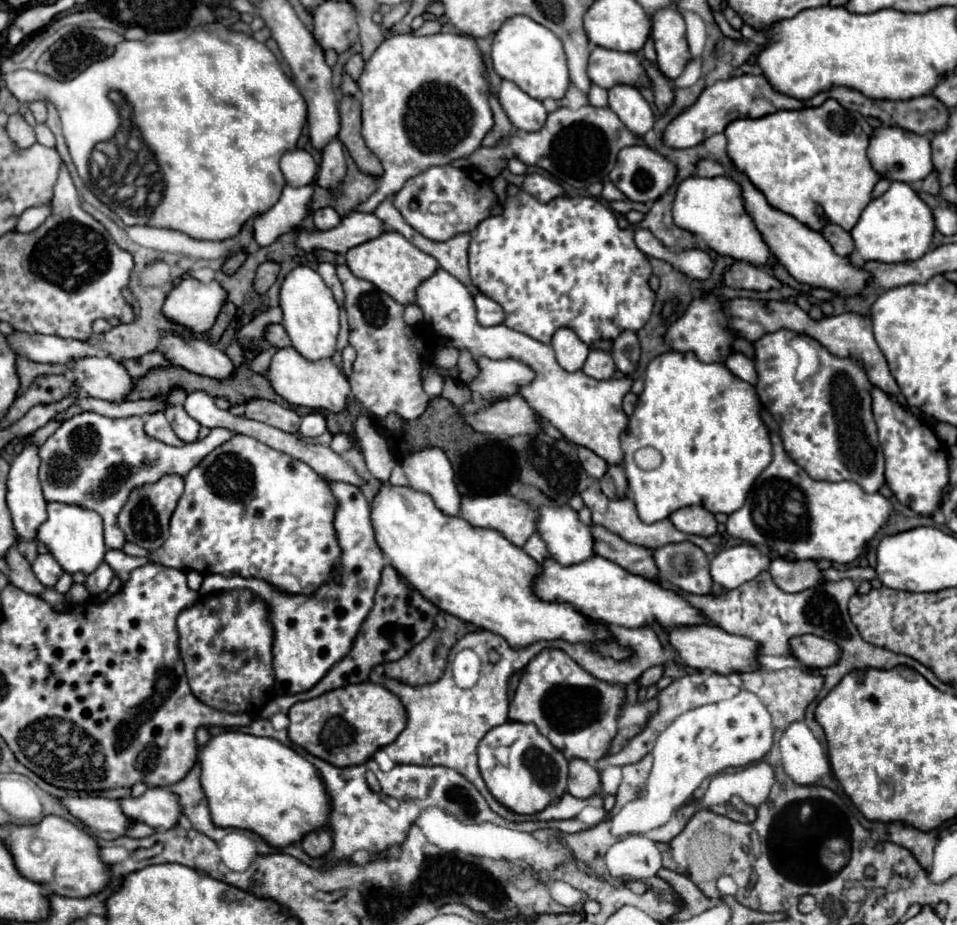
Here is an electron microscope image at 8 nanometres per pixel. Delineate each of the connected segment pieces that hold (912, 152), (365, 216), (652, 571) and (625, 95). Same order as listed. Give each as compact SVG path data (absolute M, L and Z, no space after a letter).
M879 127L875 135L871 137L869 151L867 151L873 169L891 181L903 181L903 183L915 183L925 179L933 171L933 153L931 153L931 141L925 135L915 135L905 129L897 127Z
M349 213L341 219L341 223L329 231L319 233L307 233L305 229L299 229L297 245L303 251L315 251L315 249L329 249L333 253L345 255L351 247L357 247L365 241L371 241L385 233L385 223L373 215L373 213Z
M593 525L593 541L595 541L595 555L621 565L629 573L653 581L659 579L659 569L649 549L641 549L641 545L629 545L627 541L621 541L621 537L613 537L613 533L601 529L599 525Z
M615 85L609 89L609 107L635 137L643 137L653 129L653 111L637 87Z

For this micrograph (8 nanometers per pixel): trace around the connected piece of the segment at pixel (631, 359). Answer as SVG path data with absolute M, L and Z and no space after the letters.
M621 333L621 337L617 337L613 341L613 361L617 365L617 369L625 375L633 375L639 363L639 339L635 333Z

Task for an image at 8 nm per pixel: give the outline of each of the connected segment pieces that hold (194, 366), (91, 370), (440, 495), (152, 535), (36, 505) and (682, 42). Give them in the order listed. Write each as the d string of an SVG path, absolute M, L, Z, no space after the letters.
M163 335L161 345L165 349L165 357L173 365L179 365L191 373L225 381L235 371L235 365L225 355L225 351L221 351L217 345L211 345L205 339L189 341L173 335Z
M85 357L85 361L75 361L71 365L71 373L89 397L111 403L125 401L135 387L135 379L127 369L111 357Z
M437 447L409 453L403 461L403 471L409 479L409 485L421 493L427 493L437 509L445 515L455 517L461 509L461 495L457 493L453 481L453 467L445 453Z
M161 477L161 481L153 483L153 485L143 485L141 489L135 489L129 497L129 501L125 503L125 509L121 509L119 513L119 525L125 531L127 541L147 549L147 551L155 551L159 549L167 537L169 537L169 521L171 515L179 503L183 495L183 479L181 477Z
M25 447L11 463L11 471L7 479L7 507L11 511L11 521L17 531L17 537L25 541L33 541L37 537L39 527L47 521L47 503L41 493L39 465L41 465L41 459L37 455L37 447Z
M673 7L657 11L653 15L651 39L657 51L659 71L669 79L677 79L685 71L685 65L691 61L683 17Z

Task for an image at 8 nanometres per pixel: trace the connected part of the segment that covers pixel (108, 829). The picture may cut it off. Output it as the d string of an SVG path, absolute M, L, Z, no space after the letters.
M75 797L75 799L61 799L61 803L83 821L95 837L101 839L119 839L127 835L127 829L135 823L129 819L117 801L109 801L105 797Z

